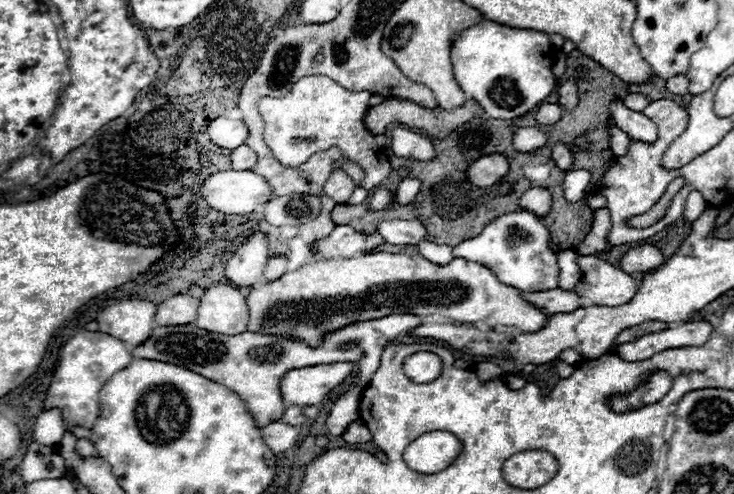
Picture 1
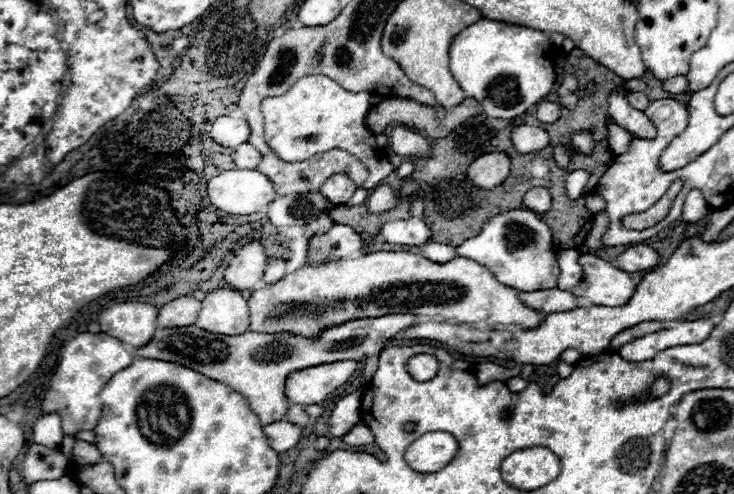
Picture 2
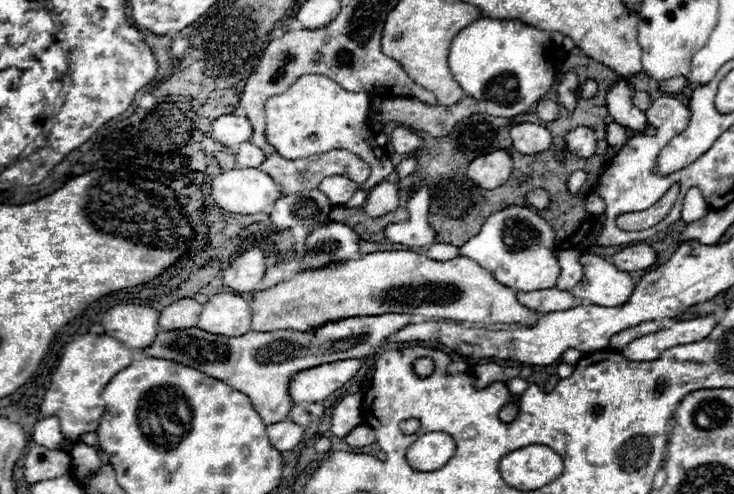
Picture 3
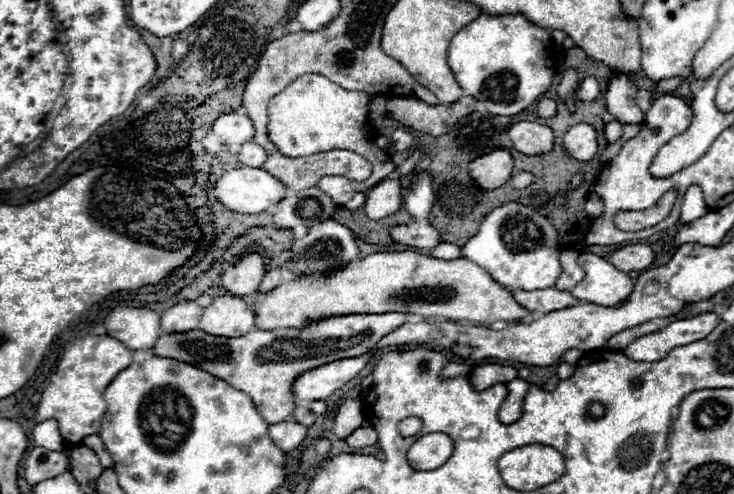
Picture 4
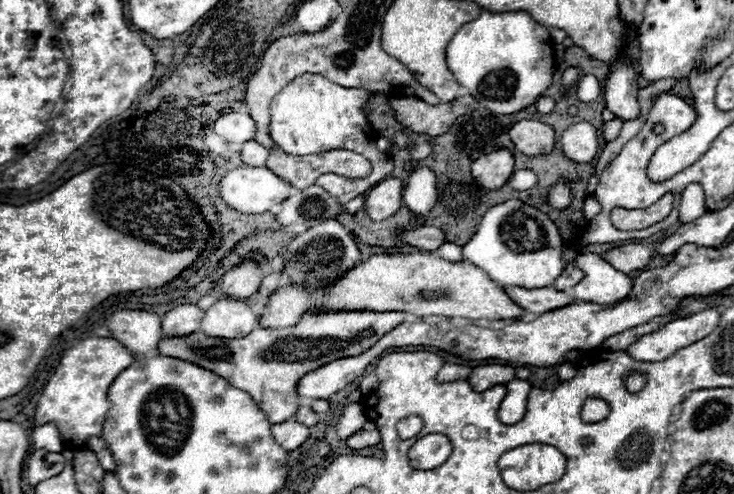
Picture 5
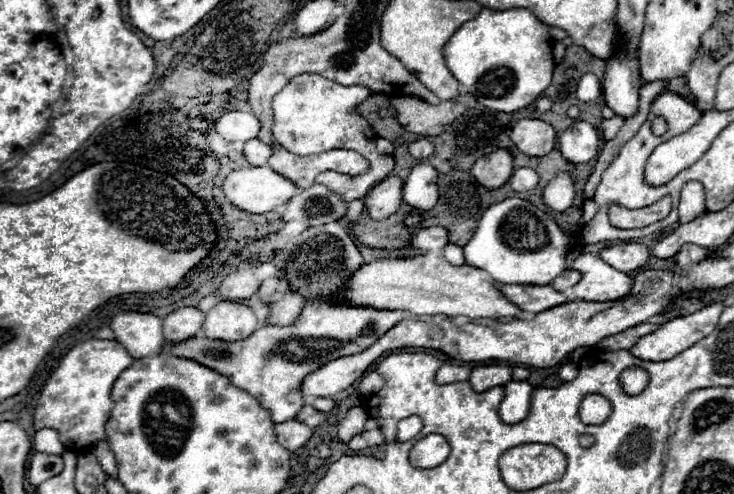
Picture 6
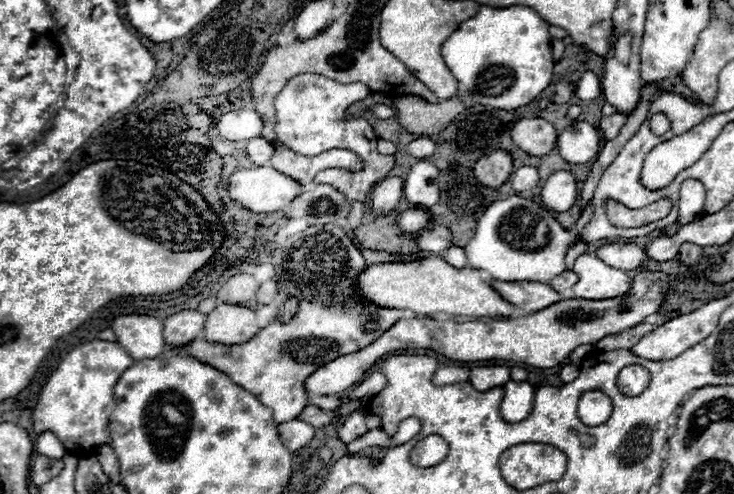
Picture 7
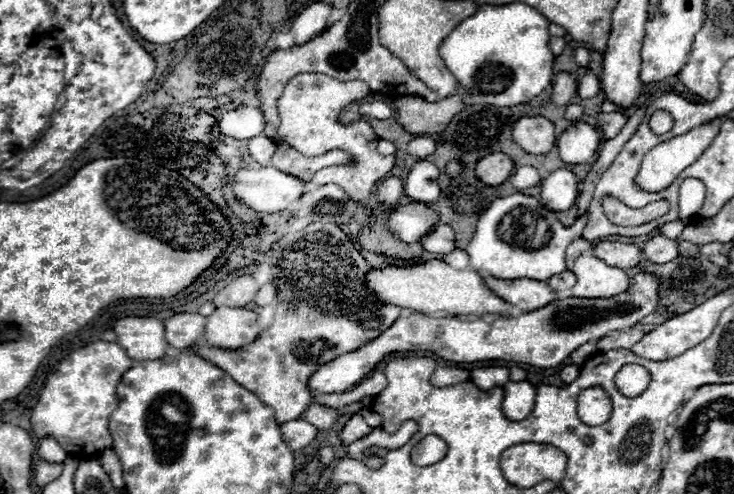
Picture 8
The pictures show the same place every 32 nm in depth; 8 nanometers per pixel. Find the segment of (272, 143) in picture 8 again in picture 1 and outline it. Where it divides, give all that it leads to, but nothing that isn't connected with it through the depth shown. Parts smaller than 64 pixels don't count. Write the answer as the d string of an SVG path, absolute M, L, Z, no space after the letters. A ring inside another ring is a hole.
M242 144L240 148L236 148L230 154L230 158L232 158L232 166L234 168L254 168L256 162L258 162L258 154L252 148L248 148L246 144Z

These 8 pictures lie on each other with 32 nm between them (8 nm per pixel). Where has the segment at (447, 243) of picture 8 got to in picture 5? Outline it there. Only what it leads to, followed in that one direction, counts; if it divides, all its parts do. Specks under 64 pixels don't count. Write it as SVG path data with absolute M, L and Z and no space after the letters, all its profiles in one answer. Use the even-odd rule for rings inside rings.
M414 224L414 228L406 230L402 240L410 246L416 246L420 250L426 250L426 252L436 252L442 244L446 244L446 234L444 230L440 228L430 228L430 226L420 226L420 224Z

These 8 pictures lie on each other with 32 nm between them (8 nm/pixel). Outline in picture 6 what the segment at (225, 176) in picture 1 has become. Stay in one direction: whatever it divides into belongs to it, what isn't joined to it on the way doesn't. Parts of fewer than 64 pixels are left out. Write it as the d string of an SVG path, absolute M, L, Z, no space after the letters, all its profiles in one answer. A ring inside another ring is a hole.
M250 166L250 168L240 168L240 170L234 170L226 176L224 180L224 194L226 198L236 204L240 210L246 210L246 212L252 212L252 214L264 214L264 212L276 212L280 210L282 206L286 206L290 202L292 196L298 194L298 186L280 176L278 172L274 172L270 166Z

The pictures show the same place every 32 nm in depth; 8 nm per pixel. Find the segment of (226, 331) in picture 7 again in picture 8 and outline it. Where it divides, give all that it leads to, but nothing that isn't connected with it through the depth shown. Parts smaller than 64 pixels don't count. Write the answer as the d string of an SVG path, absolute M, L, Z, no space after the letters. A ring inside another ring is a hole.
M224 306L208 316L206 340L210 346L236 350L252 344L260 334L262 328L258 326L258 316L252 310Z

